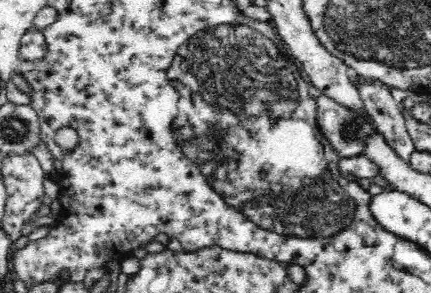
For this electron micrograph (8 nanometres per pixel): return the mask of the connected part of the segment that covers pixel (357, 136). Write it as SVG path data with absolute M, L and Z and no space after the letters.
M328 94L317 98L317 107L318 126L340 159L364 157L368 140L380 134L366 108L356 110Z

